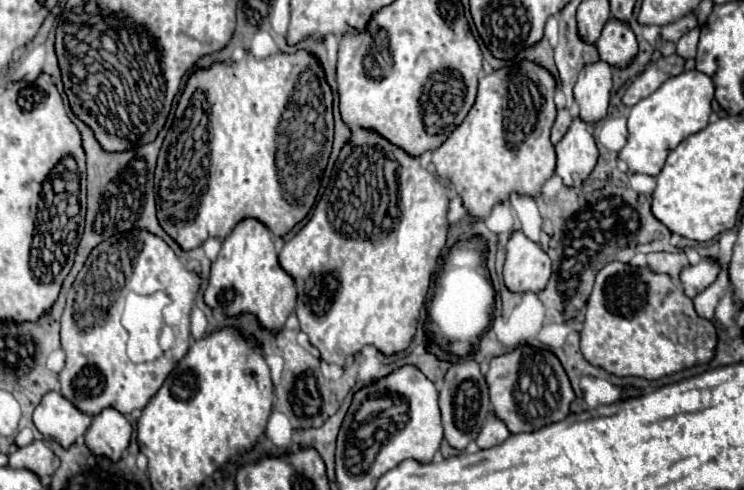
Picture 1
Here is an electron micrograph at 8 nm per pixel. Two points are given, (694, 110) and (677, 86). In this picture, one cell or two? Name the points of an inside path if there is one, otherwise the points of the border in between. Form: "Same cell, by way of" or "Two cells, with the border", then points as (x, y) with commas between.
Same cell, by way of (686, 114), (670, 99)

